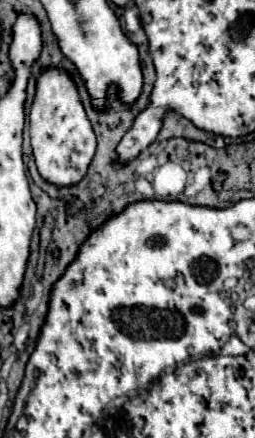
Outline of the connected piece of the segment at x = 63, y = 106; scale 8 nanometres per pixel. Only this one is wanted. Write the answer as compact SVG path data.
M57 66L43 68L41 76L37 78L35 100L29 112L29 130L31 130L33 156L45 180L57 186L69 186L85 176L87 166L93 160L97 142L91 122L81 104L77 84L65 70Z

